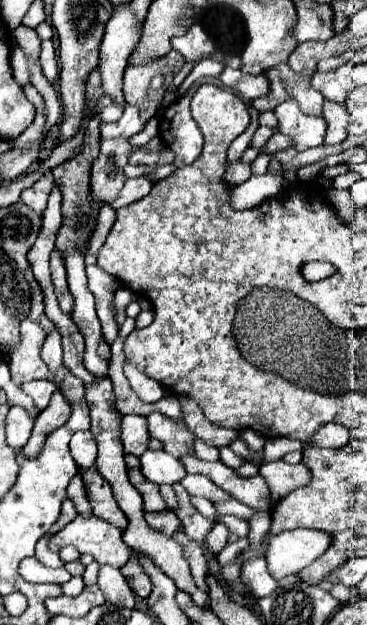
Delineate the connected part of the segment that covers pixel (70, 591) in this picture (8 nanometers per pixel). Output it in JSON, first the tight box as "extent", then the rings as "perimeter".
{"extent":[62,577,84,597],"perimeter":[[[72,577],[68,583],[62,585],[62,591],[64,591],[66,597],[76,597],[76,595],[82,593],[82,589],[84,589],[84,581],[82,581],[82,577]]]}

